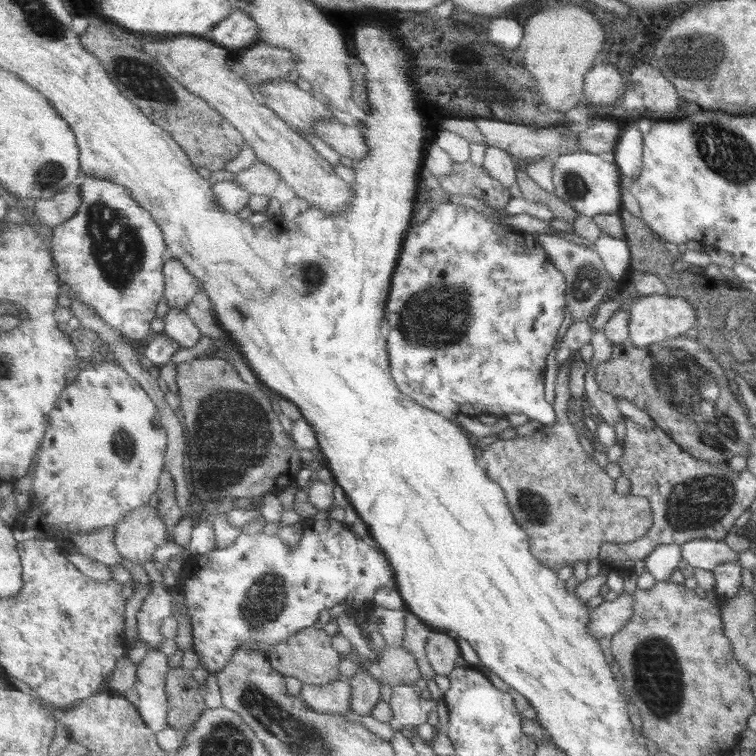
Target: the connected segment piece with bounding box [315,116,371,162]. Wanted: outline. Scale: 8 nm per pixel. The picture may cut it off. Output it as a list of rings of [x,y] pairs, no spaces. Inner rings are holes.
[[[334,116],[331,121],[324,121],[315,126],[315,132],[326,143],[334,147],[342,156],[355,161],[363,159],[370,152],[368,139],[360,127],[350,126]]]

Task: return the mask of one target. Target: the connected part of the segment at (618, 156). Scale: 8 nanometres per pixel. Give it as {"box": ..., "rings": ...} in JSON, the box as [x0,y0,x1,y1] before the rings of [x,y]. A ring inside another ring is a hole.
{"box":[615,122,643,177],"rings":[[[630,122],[620,136],[615,152],[615,163],[622,177],[639,177],[643,165],[643,146],[643,134],[634,122]]]}

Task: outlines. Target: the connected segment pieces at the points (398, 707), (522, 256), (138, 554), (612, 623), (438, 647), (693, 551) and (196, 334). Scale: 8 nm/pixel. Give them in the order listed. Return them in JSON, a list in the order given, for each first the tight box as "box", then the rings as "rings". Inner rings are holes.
[{"box":[390,684,438,730],"rings":[[[399,684],[393,687],[391,705],[395,717],[390,722],[394,730],[414,727],[418,728],[429,720],[429,714],[438,708],[437,702],[427,701],[412,685]]]},{"box":[386,202,568,425],"rings":[[[443,202],[438,206],[433,205],[433,208],[428,220],[409,230],[401,261],[393,278],[393,290],[390,293],[386,314],[391,329],[388,343],[393,376],[397,380],[398,387],[404,394],[422,403],[422,406],[443,413],[449,419],[452,413],[469,414],[473,417],[482,414],[526,414],[542,425],[554,424],[557,421],[556,411],[552,410],[552,404],[544,400],[544,370],[546,370],[546,356],[550,354],[560,324],[564,322],[564,306],[566,306],[564,294],[568,289],[568,283],[564,282],[564,275],[557,267],[550,264],[548,252],[541,245],[541,241],[536,240],[536,236],[496,223],[478,210],[464,207],[459,203]]]},{"box":[115,503,168,564],"rings":[[[150,503],[130,513],[115,525],[115,544],[128,560],[146,564],[154,561],[154,552],[168,541],[168,526],[161,512]]]},{"box":[589,593,632,641],"rings":[[[621,593],[615,599],[606,599],[598,608],[590,610],[589,631],[597,641],[605,636],[616,634],[630,620],[630,617],[632,617],[632,602],[632,595],[623,595]]]},{"box":[427,629,463,676],"rings":[[[435,629],[430,635],[427,651],[436,672],[446,676],[450,676],[456,670],[458,658],[463,656],[456,635]]]},{"box":[681,539,738,570],"rings":[[[724,539],[693,540],[681,544],[682,560],[686,560],[695,569],[714,570],[723,562],[736,561],[738,553],[726,544]]]},{"box":[164,309,204,348],"rings":[[[171,309],[164,320],[167,324],[164,334],[178,340],[182,348],[194,348],[204,336],[186,310]]]}]

